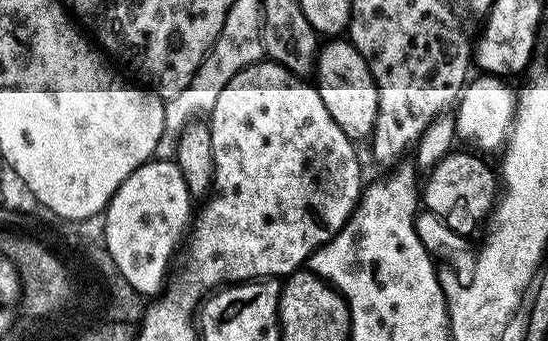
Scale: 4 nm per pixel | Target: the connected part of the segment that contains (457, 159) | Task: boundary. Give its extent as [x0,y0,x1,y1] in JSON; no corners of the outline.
[421,149,497,237]

